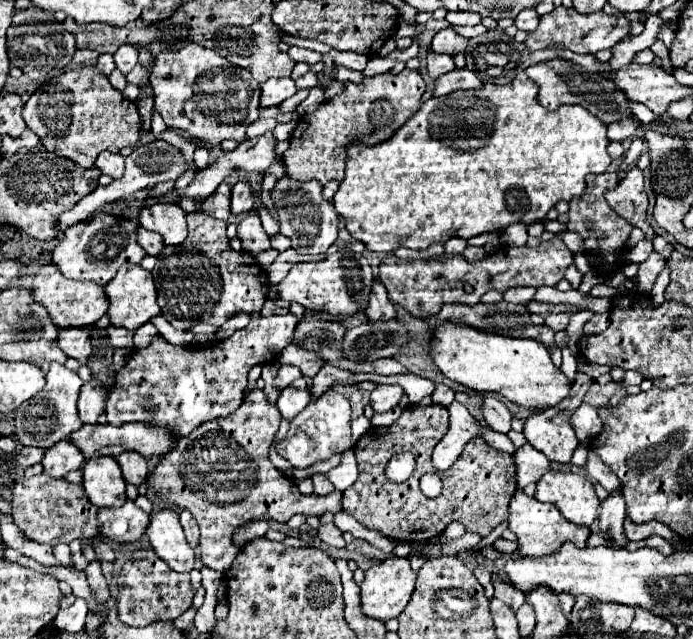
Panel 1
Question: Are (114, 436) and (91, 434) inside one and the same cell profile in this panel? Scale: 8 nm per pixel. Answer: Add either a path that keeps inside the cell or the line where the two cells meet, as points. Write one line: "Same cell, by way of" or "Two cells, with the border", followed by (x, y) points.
Same cell, by way of (102, 431)

